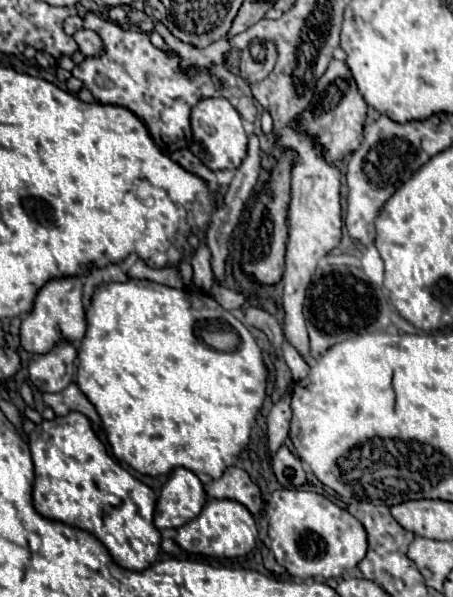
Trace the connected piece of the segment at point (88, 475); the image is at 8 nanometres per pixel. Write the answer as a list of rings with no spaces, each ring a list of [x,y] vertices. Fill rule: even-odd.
[[[70,411],[64,417],[42,421],[28,439],[36,471],[34,509],[46,519],[92,533],[124,569],[144,571],[152,567],[158,559],[162,539],[154,527],[158,497],[106,453],[90,419],[78,411]]]

